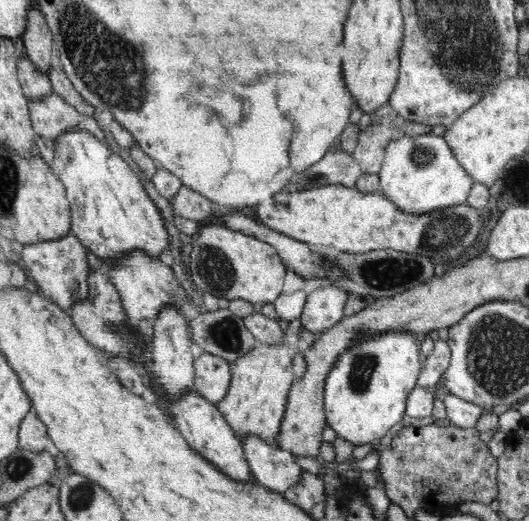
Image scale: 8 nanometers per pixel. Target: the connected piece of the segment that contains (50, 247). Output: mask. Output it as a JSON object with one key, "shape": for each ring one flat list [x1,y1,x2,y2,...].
{"shape":[[74,235,22,245,21,259,24,260,28,269,26,274,39,287,40,293,62,309,71,309,74,303,86,299,90,268,84,248,82,242]]}

